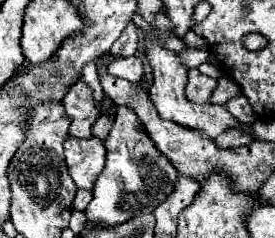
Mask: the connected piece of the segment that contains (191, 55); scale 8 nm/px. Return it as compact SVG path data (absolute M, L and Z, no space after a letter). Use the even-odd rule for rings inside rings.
M186 47L180 53L180 57L182 57L182 65L188 67L188 69L192 69L192 67L198 67L200 63L208 61L208 51L198 51L194 47Z

